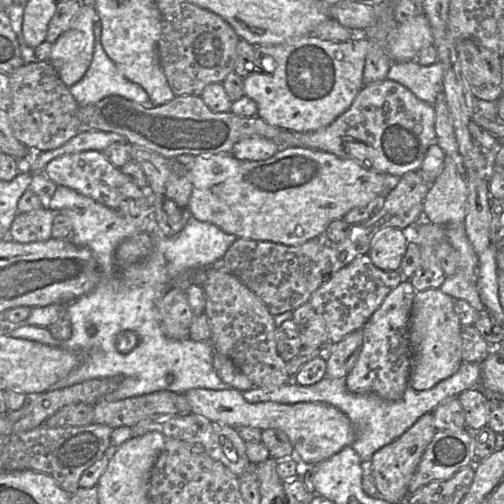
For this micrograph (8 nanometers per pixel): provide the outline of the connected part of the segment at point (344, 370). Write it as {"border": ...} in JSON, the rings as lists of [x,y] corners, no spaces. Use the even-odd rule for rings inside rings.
{"border":[[[357,329],[329,349],[324,377],[345,377],[355,366],[363,345],[363,331]]]}

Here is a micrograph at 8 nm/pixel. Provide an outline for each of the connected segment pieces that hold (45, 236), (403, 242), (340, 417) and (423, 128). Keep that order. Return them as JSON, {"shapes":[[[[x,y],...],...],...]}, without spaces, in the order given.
{"shapes":[[[[47,207],[17,213],[8,237],[17,243],[46,241],[51,238],[52,223],[57,214],[59,213]]],[[[387,228],[373,239],[368,255],[377,268],[383,271],[397,271],[407,246],[407,238],[401,229]]],[[[197,388],[187,391],[184,395],[192,414],[211,421],[233,428],[244,426],[262,431],[266,429],[283,431],[288,436],[300,465],[315,466],[340,452],[344,447],[351,446],[356,438],[355,429],[349,418],[341,410],[327,403],[248,403],[243,398],[242,392],[234,388],[224,390]]],[[[386,78],[363,86],[351,107],[330,125],[311,132],[283,130],[278,142],[280,147],[303,147],[329,152],[342,159],[354,160],[366,169],[401,178],[409,172],[419,171],[428,148],[437,144],[435,115],[432,104],[421,101],[405,86]]]]}

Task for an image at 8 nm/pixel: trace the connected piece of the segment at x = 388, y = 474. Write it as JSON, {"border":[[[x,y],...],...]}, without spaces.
{"border":[[[428,412],[421,416],[402,436],[373,454],[372,475],[379,498],[390,503],[405,502],[408,497],[408,485],[436,431],[433,412]]]}

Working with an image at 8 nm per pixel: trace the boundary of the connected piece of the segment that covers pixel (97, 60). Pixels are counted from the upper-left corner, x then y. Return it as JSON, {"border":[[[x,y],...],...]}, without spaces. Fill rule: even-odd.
{"border":[[[94,24],[94,52],[91,64],[83,78],[68,87],[79,106],[93,105],[108,96],[121,96],[145,108],[154,107],[147,92],[126,79],[105,53],[101,43],[102,25]]]}

